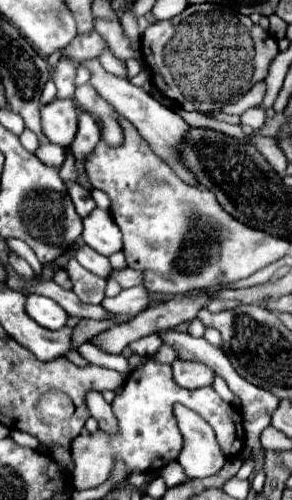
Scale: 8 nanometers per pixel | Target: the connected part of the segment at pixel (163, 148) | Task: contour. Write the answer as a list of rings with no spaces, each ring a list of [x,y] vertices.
[[[87,60],[87,62],[83,62],[83,64],[91,70],[91,74],[93,74],[93,76],[91,76],[91,86],[99,92],[99,96],[101,96],[103,100],[107,100],[119,116],[127,118],[127,120],[139,130],[139,134],[149,142],[151,150],[153,150],[157,156],[161,156],[161,158],[175,170],[175,174],[177,174],[183,182],[193,184],[193,186],[199,186],[199,184],[195,182],[193,174],[191,174],[189,170],[185,170],[185,166],[183,166],[183,164],[179,162],[179,158],[177,158],[177,144],[183,140],[185,130],[187,130],[189,126],[187,126],[169,106],[165,106],[165,104],[161,104],[159,100],[155,100],[155,98],[153,98],[151,94],[147,94],[143,88],[137,88],[137,86],[133,86],[129,80],[123,80],[123,78],[117,78],[117,76],[105,72],[105,70],[101,68],[99,60]]]

